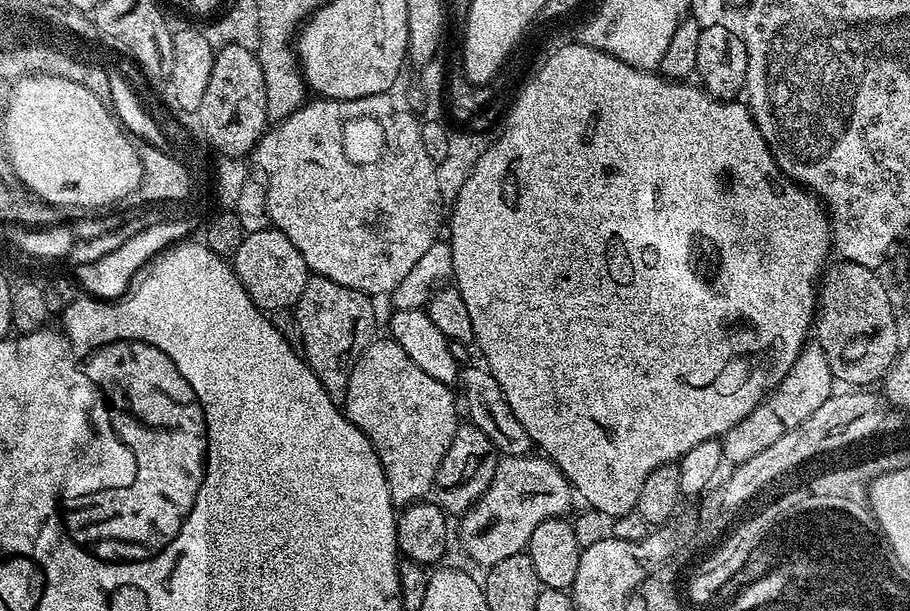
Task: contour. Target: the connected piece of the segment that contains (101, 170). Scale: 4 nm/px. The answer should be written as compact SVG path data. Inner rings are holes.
M54 75L21 76L19 83L12 89L12 97L9 100L6 135L9 162L12 163L14 174L30 191L38 194L38 198L42 198L51 204L78 206L85 210L91 210L91 208L104 210L108 208L106 207L107 204L116 204L119 200L126 199L127 196L131 197L143 176L142 162L139 161L137 145L130 139L128 132L120 126L116 116L110 111L108 104L98 99L86 86L79 85L78 82L67 80L64 77Z

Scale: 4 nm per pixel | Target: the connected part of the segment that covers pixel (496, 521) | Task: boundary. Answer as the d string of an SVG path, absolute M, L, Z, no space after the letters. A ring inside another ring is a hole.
M543 454L497 459L492 481L471 508L459 517L460 544L476 564L491 566L525 551L538 522L571 513L574 489L562 470Z

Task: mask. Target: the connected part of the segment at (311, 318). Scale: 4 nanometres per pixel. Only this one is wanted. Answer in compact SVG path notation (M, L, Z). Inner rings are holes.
M309 275L294 309L298 326L302 329L302 342L299 347L309 366L314 370L318 382L337 402L343 401L354 362L362 354L367 344L374 339L376 328L376 308L373 297L342 286L325 276Z

